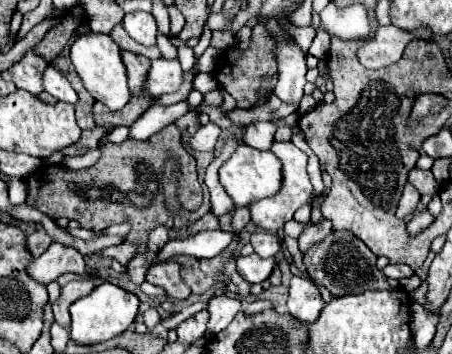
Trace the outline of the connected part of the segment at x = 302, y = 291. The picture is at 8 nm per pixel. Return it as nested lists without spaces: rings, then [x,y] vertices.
[[[301,276],[291,278],[291,292],[287,300],[287,310],[301,322],[311,324],[319,318],[321,308],[325,306],[317,286],[311,280],[305,280]]]

